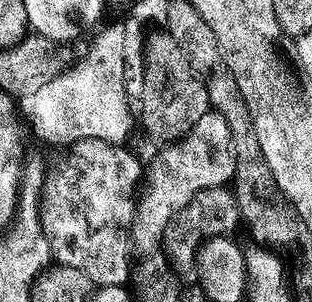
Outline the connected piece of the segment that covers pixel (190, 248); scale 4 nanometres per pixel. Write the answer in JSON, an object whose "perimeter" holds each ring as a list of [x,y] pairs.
{"perimeter":[[[219,185],[198,191],[190,203],[182,211],[178,211],[172,216],[172,221],[166,227],[162,251],[168,256],[172,270],[180,278],[181,286],[195,286],[200,280],[198,267],[200,249],[205,241],[212,237],[227,237],[233,231],[232,228],[238,225],[238,210],[236,207],[236,195],[231,188]]]}

